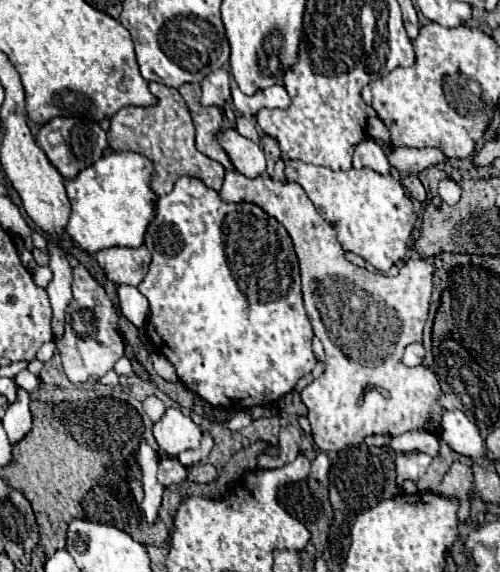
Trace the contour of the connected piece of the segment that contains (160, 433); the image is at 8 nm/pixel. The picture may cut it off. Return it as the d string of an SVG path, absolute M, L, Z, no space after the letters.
M167 409L161 421L153 425L153 435L159 449L171 457L187 449L197 449L201 441L201 429L179 409Z

